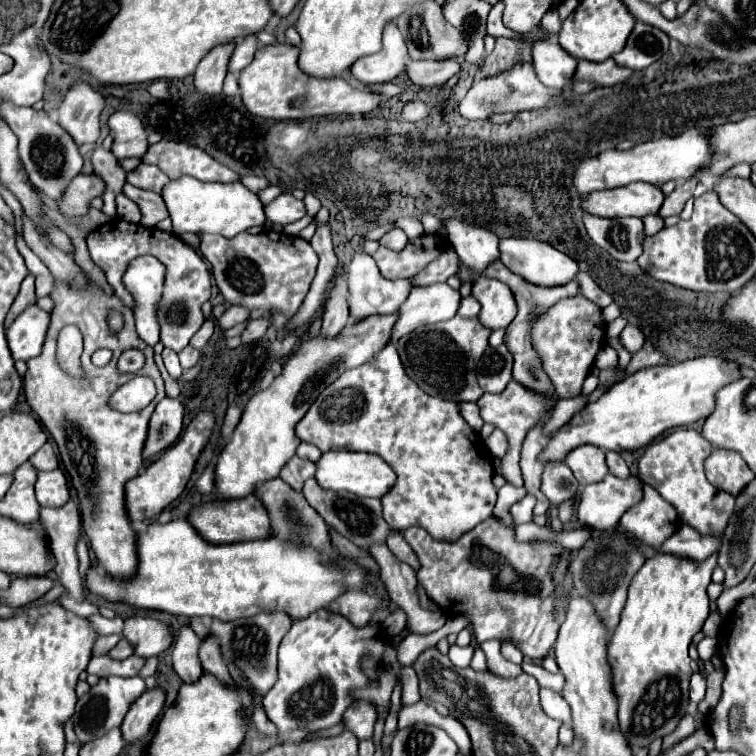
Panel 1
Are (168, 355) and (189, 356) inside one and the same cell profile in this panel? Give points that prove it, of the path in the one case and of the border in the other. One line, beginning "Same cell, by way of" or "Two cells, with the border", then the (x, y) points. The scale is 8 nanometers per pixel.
Two cells, with the border (178, 353), (180, 363), (184, 371)

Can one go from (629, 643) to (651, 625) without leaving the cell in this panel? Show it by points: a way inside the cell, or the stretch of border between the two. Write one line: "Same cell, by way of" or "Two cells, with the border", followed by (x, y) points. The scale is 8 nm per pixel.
Same cell, by way of (641, 629)

